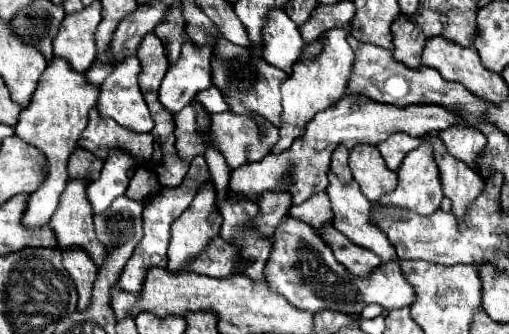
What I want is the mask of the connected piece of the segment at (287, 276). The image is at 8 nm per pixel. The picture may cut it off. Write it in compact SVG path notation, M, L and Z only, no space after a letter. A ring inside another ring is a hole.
M291 216L279 222L273 238L275 244L265 270L265 276L269 278L267 284L271 290L289 298L293 306L301 306L301 310L313 310L315 314L327 308L343 314L359 314L367 304L381 304L385 310L397 310L415 302L415 290L403 276L399 262L377 266L369 278L355 276L333 258L333 252L325 246L325 242L321 242L321 238L317 238L317 234L313 234L309 224Z

